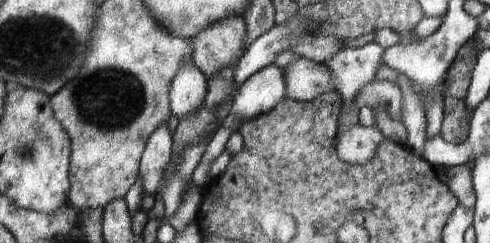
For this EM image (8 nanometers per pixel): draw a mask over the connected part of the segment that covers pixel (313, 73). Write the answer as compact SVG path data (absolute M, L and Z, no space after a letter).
M300 56L283 70L288 99L312 101L323 93L336 91L325 63Z

